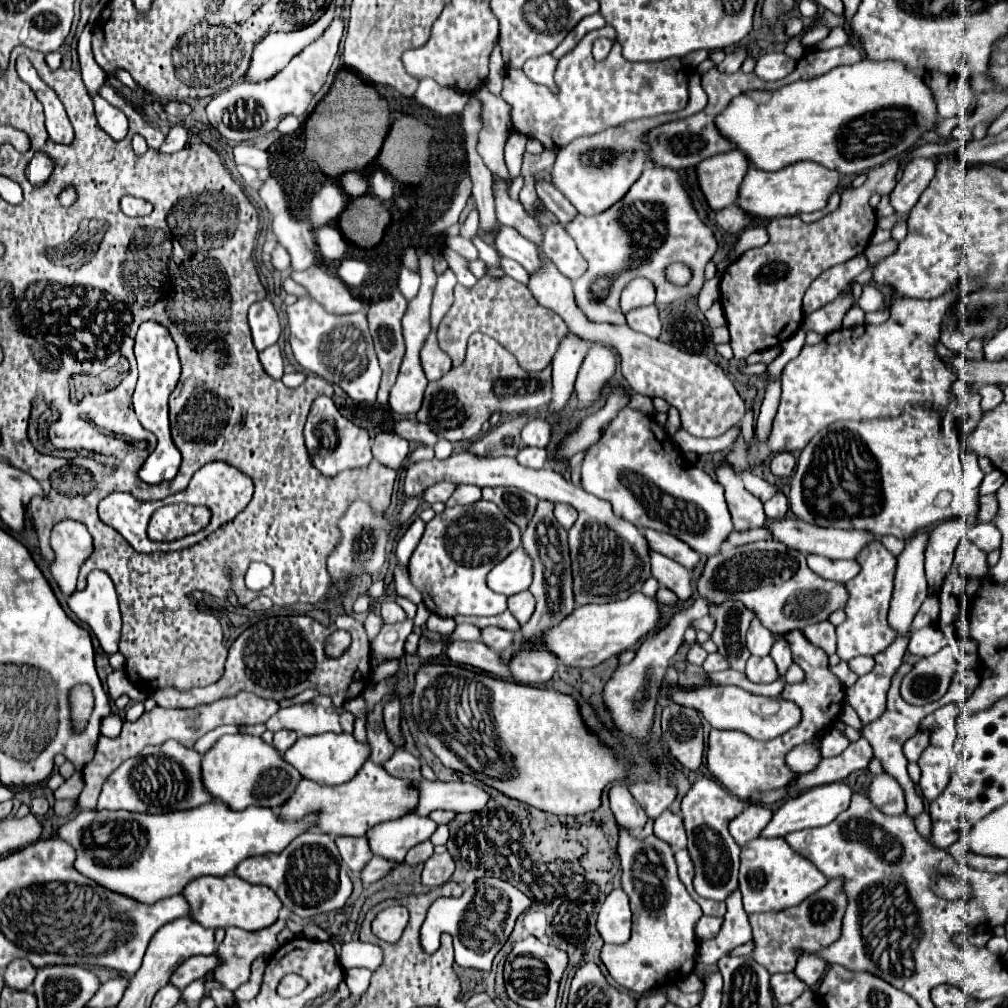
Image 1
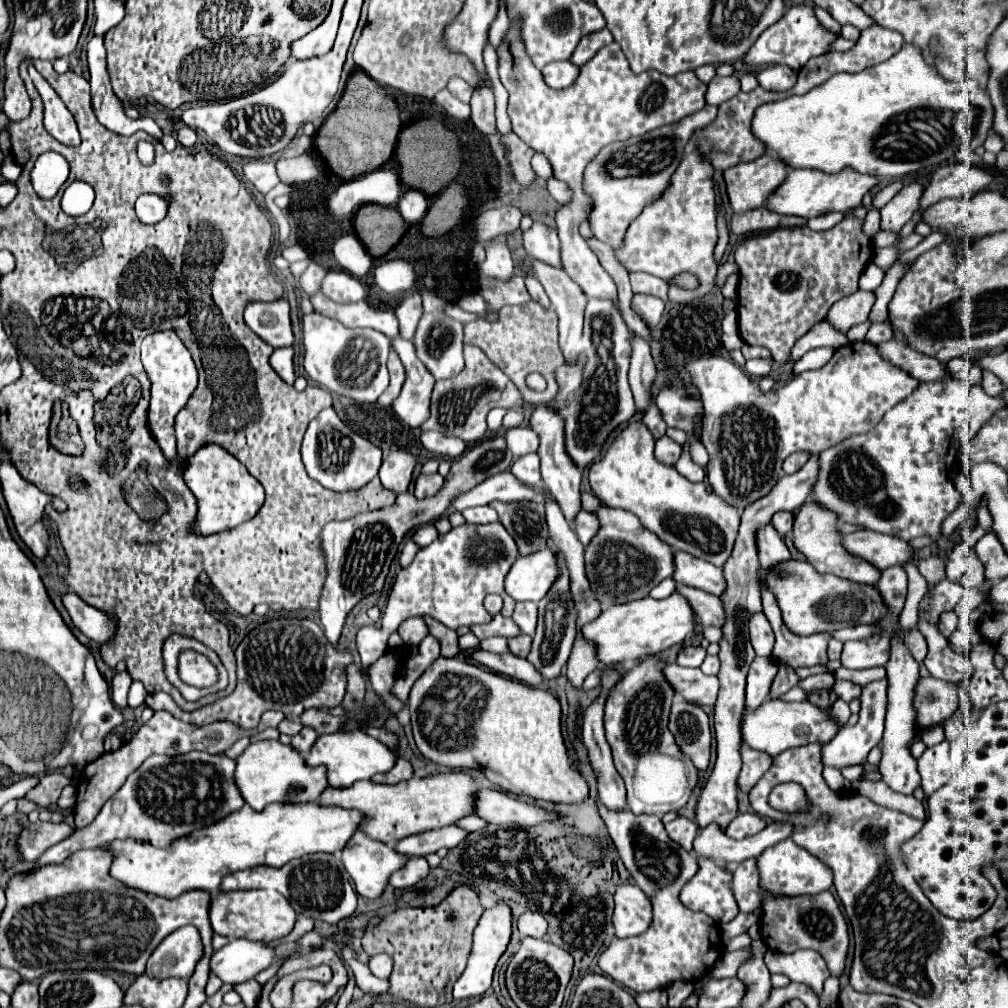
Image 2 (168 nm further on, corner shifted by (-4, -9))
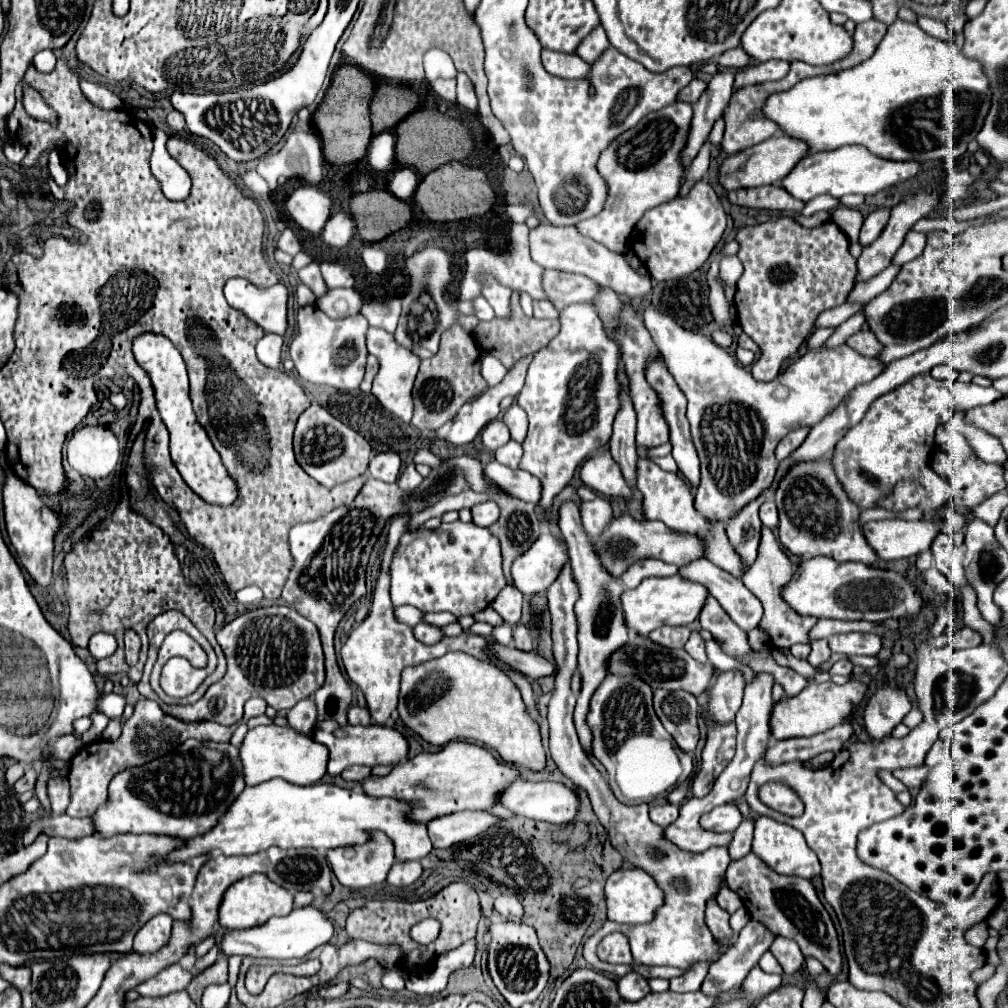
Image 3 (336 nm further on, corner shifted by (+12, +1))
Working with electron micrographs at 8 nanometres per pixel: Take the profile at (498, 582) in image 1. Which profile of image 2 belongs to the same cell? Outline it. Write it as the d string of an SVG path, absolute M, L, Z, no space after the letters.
M544 548L536 554L522 556L514 562L506 576L506 592L514 600L538 602L560 576L556 552Z

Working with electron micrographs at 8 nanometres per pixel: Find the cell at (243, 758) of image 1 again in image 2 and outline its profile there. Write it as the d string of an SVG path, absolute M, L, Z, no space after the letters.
M278 740L250 744L236 762L236 784L254 810L264 810L272 802L316 802L328 788L324 766L308 766L298 750Z

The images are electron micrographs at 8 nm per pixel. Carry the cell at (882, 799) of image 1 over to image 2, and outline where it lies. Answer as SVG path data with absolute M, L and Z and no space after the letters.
M900 638L892 640L892 652L890 662L886 664L886 680L888 680L888 708L886 708L886 728L882 736L882 760L878 764L878 770L884 776L884 782L900 792L900 794L912 794L920 786L920 774L916 770L916 758L910 752L910 742L918 734L916 726L916 708L914 708L914 692L916 684L920 680L920 668L918 662L910 656L908 648Z

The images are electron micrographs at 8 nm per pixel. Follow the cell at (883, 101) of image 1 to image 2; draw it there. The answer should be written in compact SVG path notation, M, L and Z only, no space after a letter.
M904 44L898 54L878 66L858 74L834 74L828 82L812 88L808 94L790 96L760 106L752 120L752 132L768 146L770 154L776 154L790 168L818 168L822 172L834 174L846 166L852 166L862 174L872 174L878 178L900 178L922 168L946 164L956 156L956 150L964 142L970 144L978 132L982 132L984 144L992 128L992 120L994 106L986 90L982 90L976 80L946 80L934 66L924 60L918 46Z

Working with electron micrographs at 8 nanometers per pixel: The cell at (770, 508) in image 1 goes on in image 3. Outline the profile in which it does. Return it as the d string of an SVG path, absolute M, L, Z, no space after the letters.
M768 498L762 506L760 506L760 520L764 526L774 528L778 526L778 512L776 512L776 504L772 498Z

